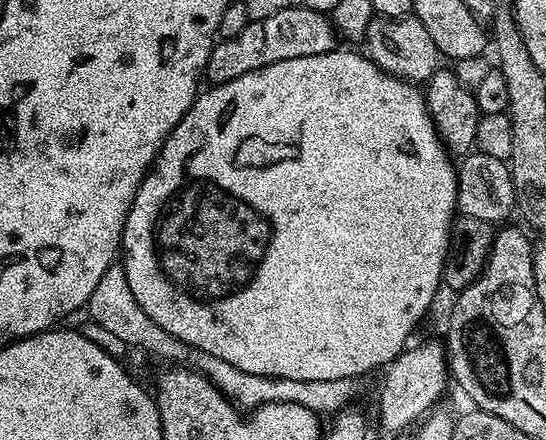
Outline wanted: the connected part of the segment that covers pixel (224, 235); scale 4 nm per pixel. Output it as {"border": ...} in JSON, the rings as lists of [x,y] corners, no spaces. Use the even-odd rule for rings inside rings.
{"border":[[[338,48],[320,54],[319,56],[299,56],[295,60],[279,60],[279,64],[267,64],[258,70],[247,72],[243,76],[235,76],[235,80],[218,82],[210,85],[209,91],[198,93],[197,98],[191,104],[189,111],[175,124],[175,128],[157,153],[157,159],[149,168],[149,173],[141,181],[137,189],[135,200],[127,212],[125,227],[121,233],[120,257],[127,274],[127,283],[131,286],[133,296],[139,302],[139,306],[155,322],[159,328],[169,333],[173,338],[178,338],[186,343],[189,348],[211,353],[219,360],[225,360],[243,372],[255,376],[286,378],[287,380],[343,380],[344,378],[361,378],[368,370],[380,371],[382,368],[394,362],[402,350],[406,349],[409,337],[417,326],[417,321],[428,312],[437,298],[437,289],[442,289],[443,275],[445,272],[445,258],[449,254],[449,235],[453,233],[453,223],[457,208],[457,166],[440,134],[437,133],[437,125],[429,115],[429,109],[425,103],[425,95],[414,83],[404,82],[401,78],[391,76],[385,70],[380,70],[364,53],[356,54],[356,49]]]}

